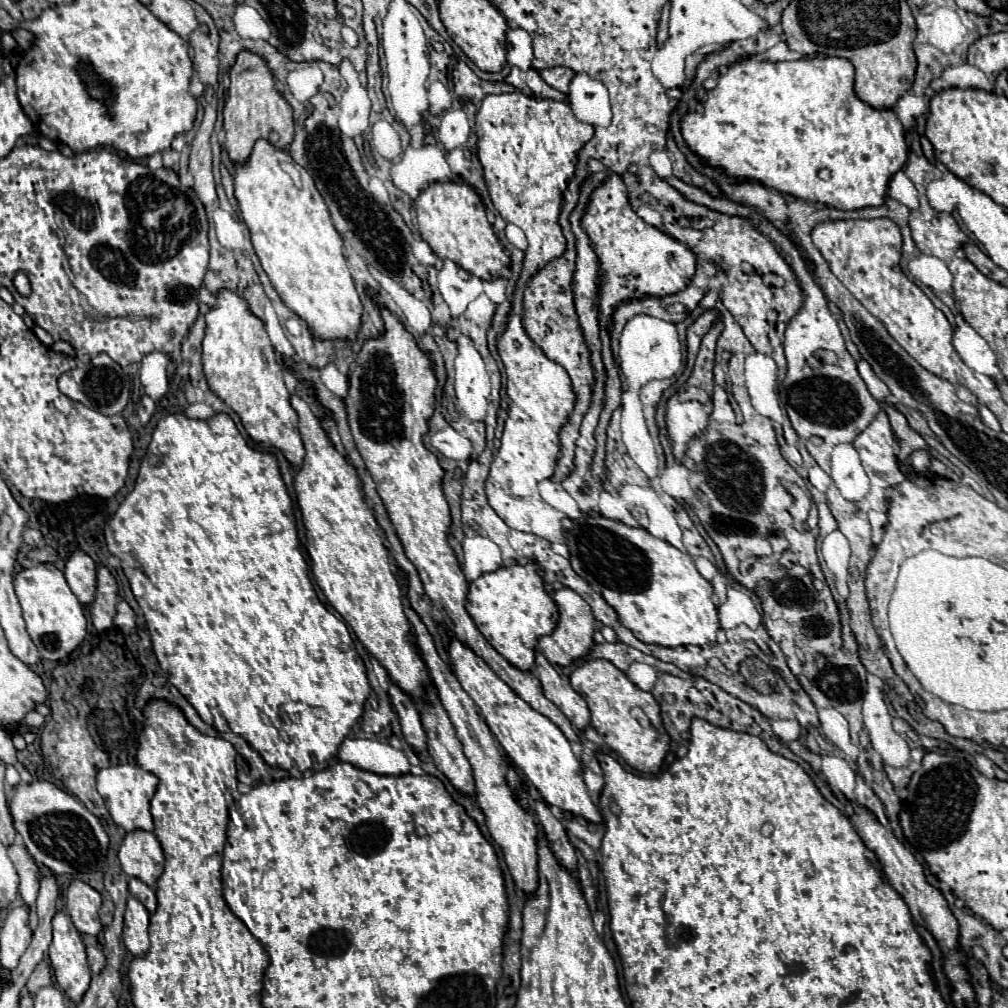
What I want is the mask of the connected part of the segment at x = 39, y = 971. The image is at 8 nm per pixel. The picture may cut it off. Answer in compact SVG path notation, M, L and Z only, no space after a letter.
M41 961L41 963L35 967L35 971L31 973L31 977L29 977L29 981L27 981L27 989L29 989L29 993L33 995L33 993L37 993L37 989L47 987L47 985L51 985L51 969L49 969L47 961Z

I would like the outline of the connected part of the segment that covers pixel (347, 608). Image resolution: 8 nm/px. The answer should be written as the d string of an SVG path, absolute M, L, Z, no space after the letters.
M293 393L291 405L299 415L299 433L305 445L305 459L293 475L293 483L307 529L307 553L313 561L311 569L315 581L367 651L387 669L389 679L417 699L421 697L421 685L429 681L429 675L411 645L411 625L403 613L401 587L393 575L391 557L379 535L375 515L365 501L361 479L325 433L321 417L311 411L311 403Z

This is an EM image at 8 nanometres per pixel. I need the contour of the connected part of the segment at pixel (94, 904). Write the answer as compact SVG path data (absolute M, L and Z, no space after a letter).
M79 879L71 881L65 895L65 909L73 925L79 929L79 933L97 935L101 931L99 907L101 907L101 895L91 885Z

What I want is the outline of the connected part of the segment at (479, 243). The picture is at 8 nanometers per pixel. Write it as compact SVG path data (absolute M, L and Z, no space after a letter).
M457 181L433 183L419 193L413 205L417 211L419 233L439 259L451 259L467 273L485 281L503 277L503 269L509 267L511 259L499 245L493 233L493 225L485 217L481 199L471 185Z

